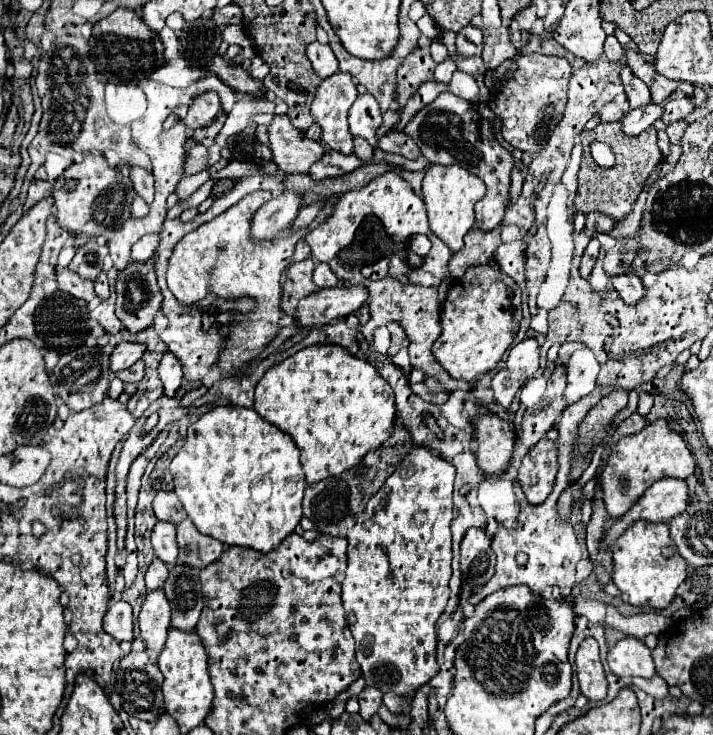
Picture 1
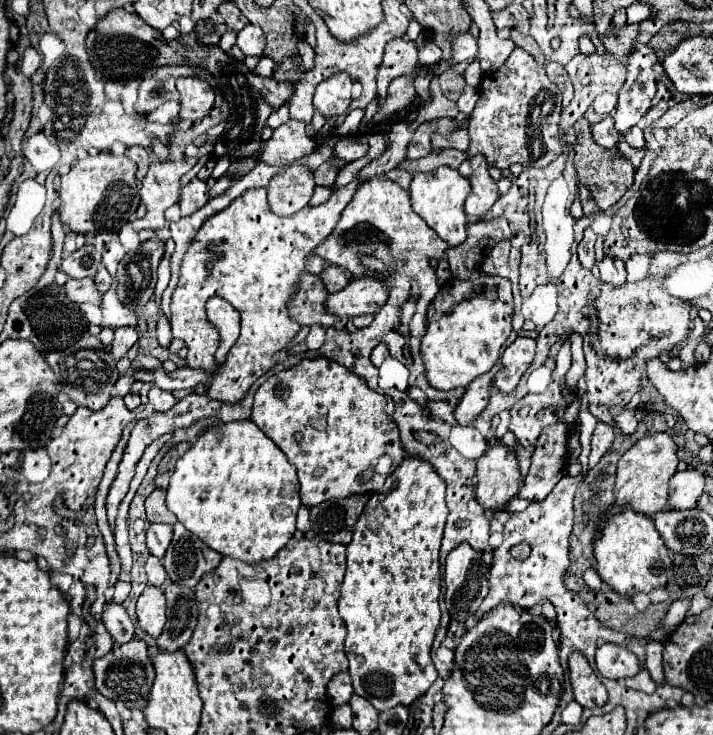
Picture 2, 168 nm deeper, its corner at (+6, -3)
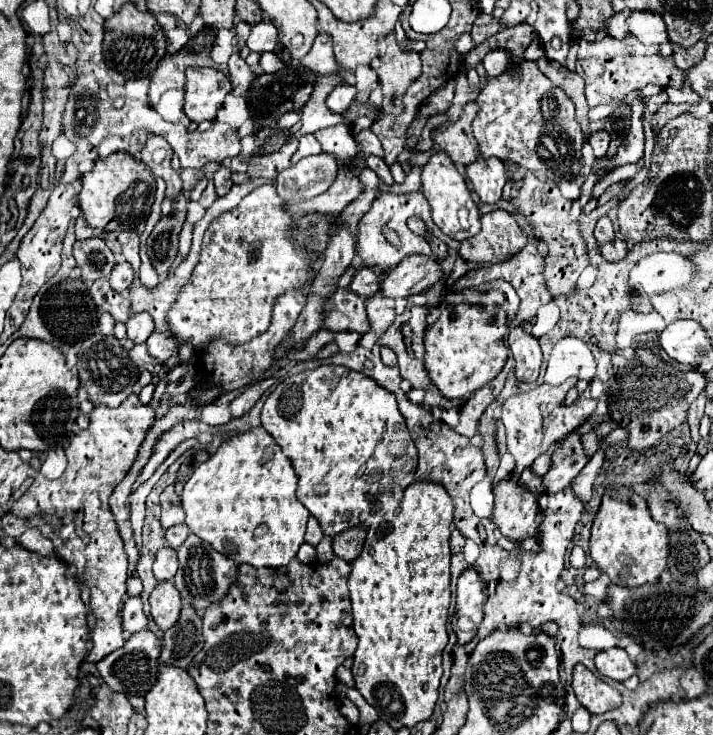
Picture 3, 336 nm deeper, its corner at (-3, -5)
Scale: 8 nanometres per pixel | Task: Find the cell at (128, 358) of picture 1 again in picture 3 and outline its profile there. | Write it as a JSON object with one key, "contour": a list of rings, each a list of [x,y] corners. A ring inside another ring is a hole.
{"contour":[[[137,313],[137,315],[129,317],[129,321],[125,325],[127,325],[127,337],[135,345],[145,343],[147,337],[153,333],[153,319],[147,313]]]}

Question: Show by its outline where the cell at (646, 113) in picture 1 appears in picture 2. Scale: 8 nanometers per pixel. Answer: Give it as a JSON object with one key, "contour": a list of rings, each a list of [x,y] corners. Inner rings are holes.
{"contour":[[[606,117],[600,123],[596,123],[592,127],[592,139],[604,149],[614,149],[616,143],[620,141],[620,135],[614,129],[614,121],[610,117]]]}

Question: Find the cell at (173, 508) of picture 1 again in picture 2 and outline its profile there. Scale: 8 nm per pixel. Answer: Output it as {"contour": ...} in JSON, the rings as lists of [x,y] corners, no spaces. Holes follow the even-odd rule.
{"contour":[[[154,489],[146,497],[146,515],[148,515],[150,523],[168,523],[168,525],[176,523],[176,517],[164,505],[164,491],[162,489]]]}

